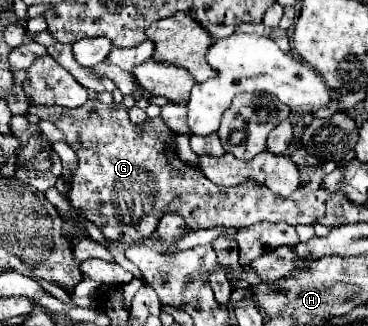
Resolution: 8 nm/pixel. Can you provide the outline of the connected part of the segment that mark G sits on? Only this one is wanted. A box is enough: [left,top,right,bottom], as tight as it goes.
[28,98,330,242]

